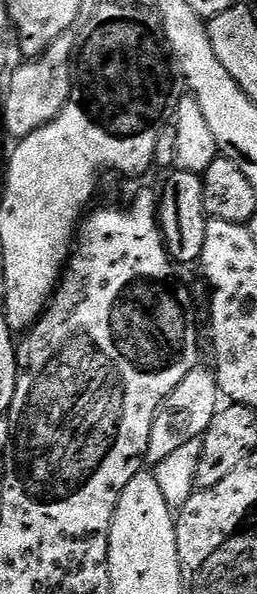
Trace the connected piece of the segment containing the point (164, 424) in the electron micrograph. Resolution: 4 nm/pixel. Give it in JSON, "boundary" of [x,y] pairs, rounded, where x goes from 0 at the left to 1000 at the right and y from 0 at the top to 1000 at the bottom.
{"boundary":[[[805,614],[763,616],[724,630],[708,645],[677,657],[619,687],[603,710],[588,721],[584,747],[572,751],[564,776],[591,785],[626,779],[661,768],[681,756],[747,739],[790,736],[809,724],[852,685],[856,662],[844,653],[837,628]]]}

